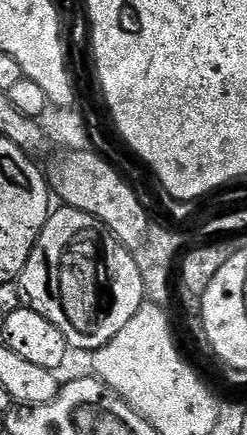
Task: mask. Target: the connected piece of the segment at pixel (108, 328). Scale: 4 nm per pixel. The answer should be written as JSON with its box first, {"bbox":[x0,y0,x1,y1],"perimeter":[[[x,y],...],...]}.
{"bbox":[20,204,147,352],"perimeter":[[[65,204],[59,207],[44,224],[30,258],[24,264],[20,275],[21,297],[30,309],[52,320],[75,351],[93,352],[108,344],[108,340],[112,340],[112,336],[116,336],[147,301],[144,280],[138,258],[96,216]]]}

